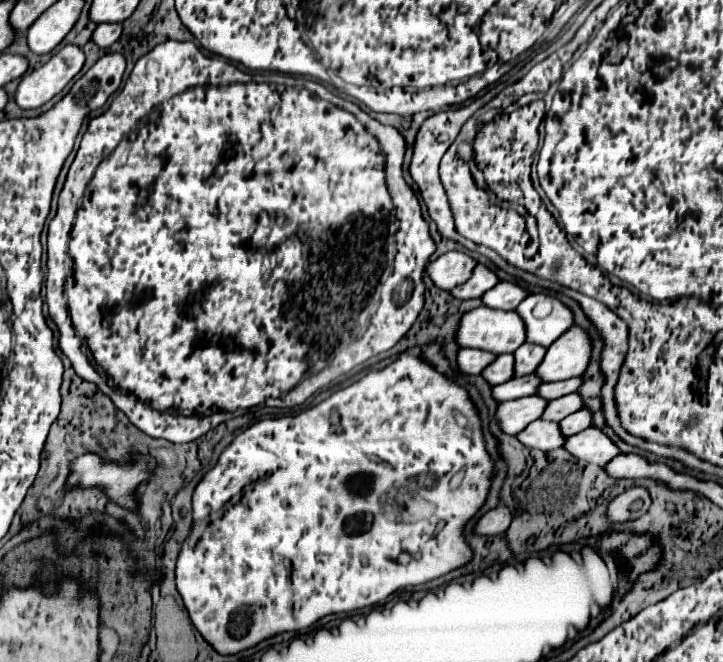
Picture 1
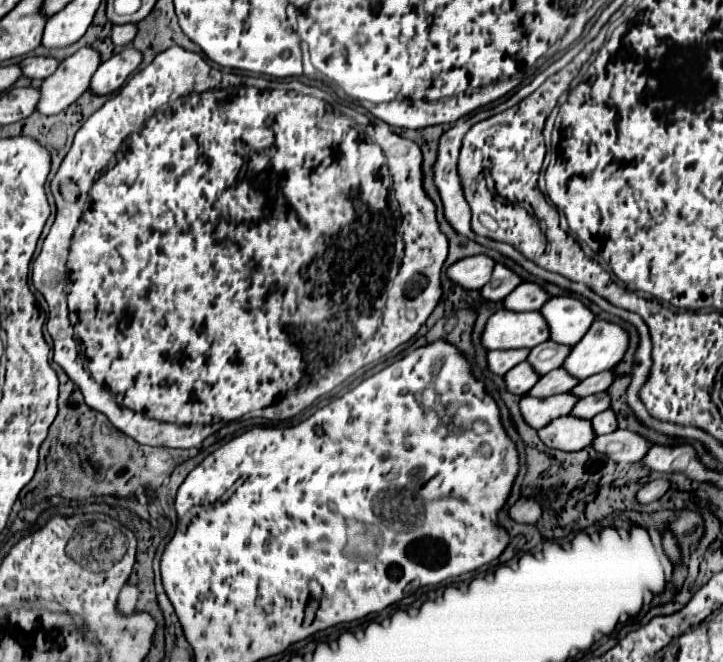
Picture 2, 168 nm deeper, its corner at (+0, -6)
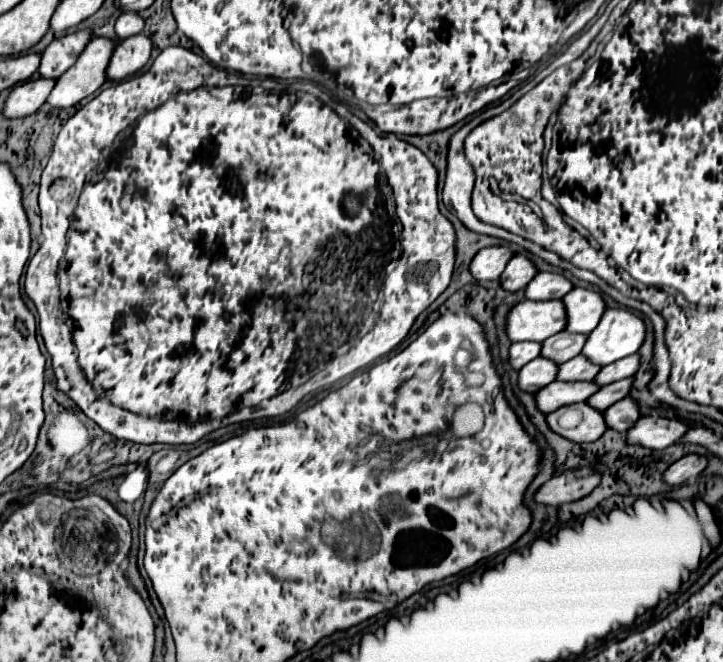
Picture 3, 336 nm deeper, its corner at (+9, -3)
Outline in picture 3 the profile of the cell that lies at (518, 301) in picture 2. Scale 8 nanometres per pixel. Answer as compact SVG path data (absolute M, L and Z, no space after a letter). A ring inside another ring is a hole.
M537 274L525 288L527 300L559 300L571 290L571 282L559 274Z

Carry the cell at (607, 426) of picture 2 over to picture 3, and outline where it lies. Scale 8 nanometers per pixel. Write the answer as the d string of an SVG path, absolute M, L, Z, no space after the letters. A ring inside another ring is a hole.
M623 398L615 406L603 410L603 418L607 420L607 428L625 432L639 418L639 408L631 398Z

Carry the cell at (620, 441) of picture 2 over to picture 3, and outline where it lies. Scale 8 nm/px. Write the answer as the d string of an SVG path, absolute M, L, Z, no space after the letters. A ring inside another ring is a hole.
M651 414L651 416L639 418L631 426L631 430L625 432L625 440L627 440L627 444L641 444L643 448L663 450L663 448L675 444L687 430L689 430L689 426L683 422Z

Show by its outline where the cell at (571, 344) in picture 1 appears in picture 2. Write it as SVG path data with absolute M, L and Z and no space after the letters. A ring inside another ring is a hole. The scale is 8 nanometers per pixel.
M598 319L590 327L588 335L584 335L584 339L572 347L572 355L568 357L568 363L564 363L564 369L572 371L578 379L608 371L622 361L628 345L630 335L626 329Z

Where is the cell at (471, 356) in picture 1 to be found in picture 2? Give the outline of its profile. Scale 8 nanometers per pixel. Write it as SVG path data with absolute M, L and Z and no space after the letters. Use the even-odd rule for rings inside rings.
M508 349L508 351L490 351L488 353L488 365L490 371L496 375L506 375L512 367L526 361L530 355L530 349Z

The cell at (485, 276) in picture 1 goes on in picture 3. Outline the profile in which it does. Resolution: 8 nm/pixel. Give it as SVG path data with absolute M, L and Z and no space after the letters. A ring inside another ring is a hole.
M513 256L509 262L507 262L507 268L503 270L503 276L501 276L501 286L509 292L517 292L521 288L527 286L527 282L535 276L535 268L533 264L525 258L525 256Z

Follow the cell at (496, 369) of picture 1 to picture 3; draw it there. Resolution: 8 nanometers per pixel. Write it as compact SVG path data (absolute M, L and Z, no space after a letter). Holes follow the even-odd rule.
M539 356L517 372L517 386L523 392L537 392L539 388L553 382L555 374L557 374L557 364Z

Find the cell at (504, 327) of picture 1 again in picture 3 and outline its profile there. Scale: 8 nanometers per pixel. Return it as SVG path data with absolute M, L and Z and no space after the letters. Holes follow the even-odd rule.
M561 300L519 302L505 318L505 334L511 342L543 342L565 328L565 308Z

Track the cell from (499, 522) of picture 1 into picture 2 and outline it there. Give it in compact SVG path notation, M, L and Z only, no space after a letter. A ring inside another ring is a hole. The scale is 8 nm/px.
M520 499L512 505L510 517L520 523L536 523L542 517L542 505L536 499Z

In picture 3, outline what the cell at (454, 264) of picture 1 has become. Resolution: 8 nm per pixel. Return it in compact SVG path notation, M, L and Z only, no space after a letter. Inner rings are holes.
M483 248L475 254L475 258L469 264L469 272L473 280L497 280L507 264L507 260L513 256L509 248Z

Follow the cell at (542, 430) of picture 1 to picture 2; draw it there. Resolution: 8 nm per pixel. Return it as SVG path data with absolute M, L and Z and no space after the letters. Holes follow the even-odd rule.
M574 415L554 419L544 429L540 429L538 435L548 447L560 451L582 451L596 439L592 421Z

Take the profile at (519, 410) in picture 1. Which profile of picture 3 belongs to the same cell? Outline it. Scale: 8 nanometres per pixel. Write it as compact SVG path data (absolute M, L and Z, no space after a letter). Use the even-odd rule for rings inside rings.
M551 382L547 388L541 388L533 394L535 406L541 414L555 412L561 406L573 404L573 402L585 402L593 392L597 392L599 386L593 382Z

